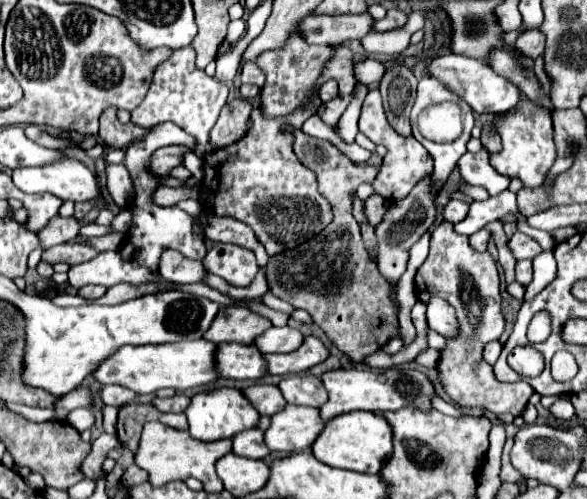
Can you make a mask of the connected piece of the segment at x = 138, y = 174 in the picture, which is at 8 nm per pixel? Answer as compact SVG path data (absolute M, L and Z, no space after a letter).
M159 123L159 125L153 125L143 139L133 141L125 149L123 165L127 167L129 177L133 179L133 183L137 183L137 187L135 187L137 193L135 193L135 199L129 207L133 211L131 229L127 231L127 239L122 245L122 250L99 253L95 259L91 259L87 263L71 265L69 267L69 283L73 287L79 289L79 287L89 285L89 283L105 285L105 287L111 287L111 285L117 285L117 283L129 283L133 287L139 287L139 285L145 285L145 283L157 283L159 291L167 291L167 289L173 287L173 283L163 279L161 273L159 273L159 259L161 259L161 253L165 249L175 249L175 251L183 253L187 259L201 261L205 257L205 253L207 253L205 233L201 233L201 235L195 233L193 215L185 213L177 205L159 207L157 203L153 203L153 193L159 187L157 183L161 183L161 179L165 179L165 177L159 177L159 175L151 173L149 161L151 161L151 155L159 147L167 145L185 145L189 150L194 151L195 138L183 133L175 123Z

